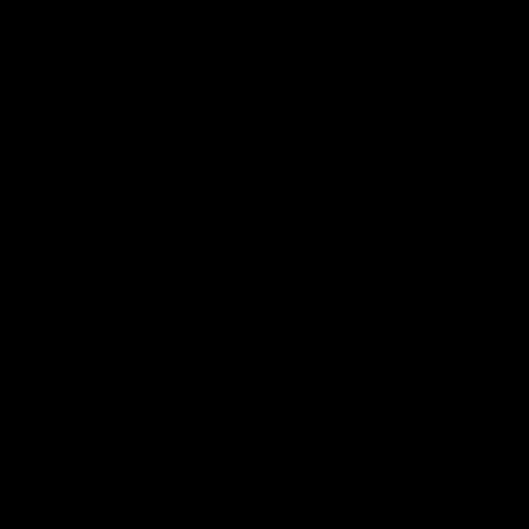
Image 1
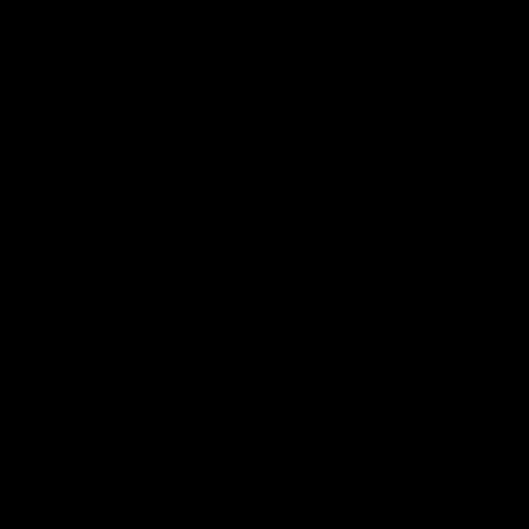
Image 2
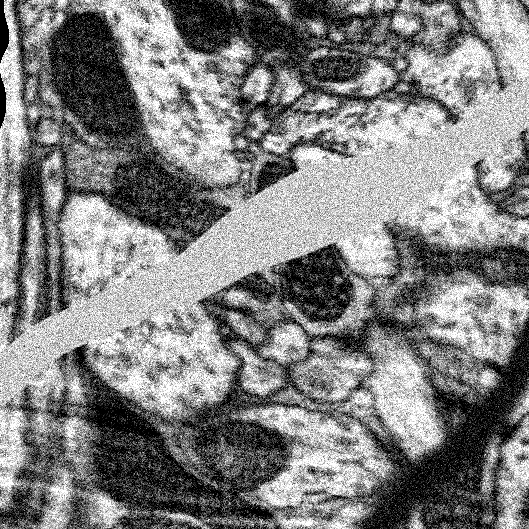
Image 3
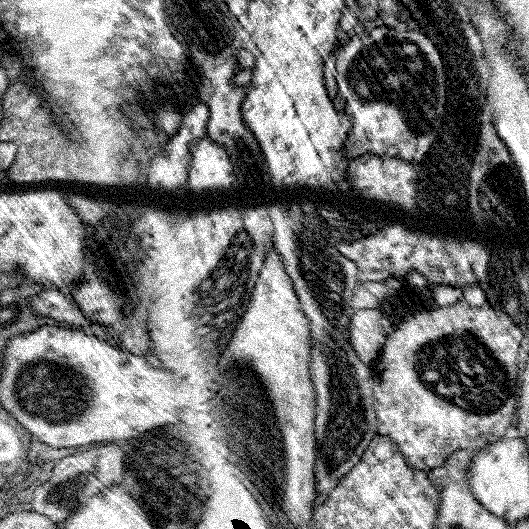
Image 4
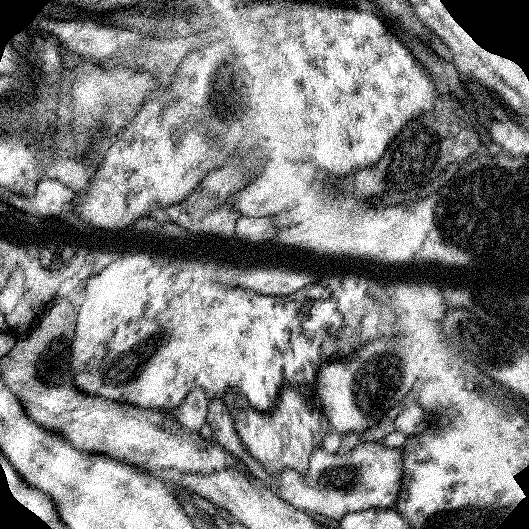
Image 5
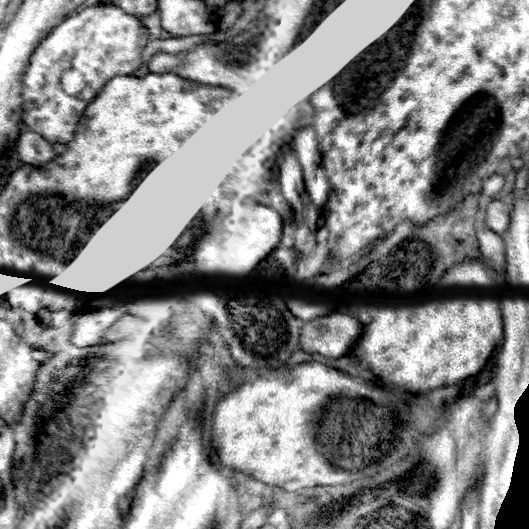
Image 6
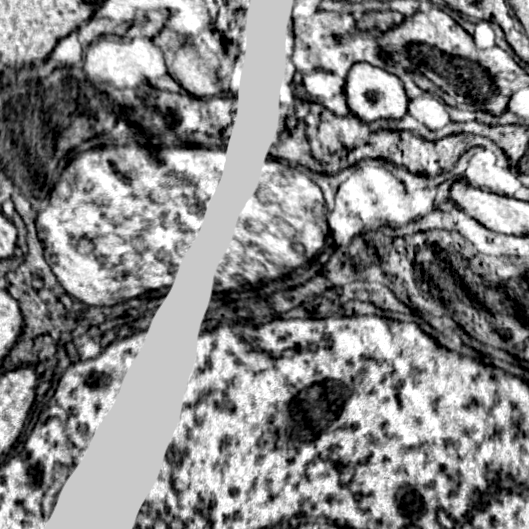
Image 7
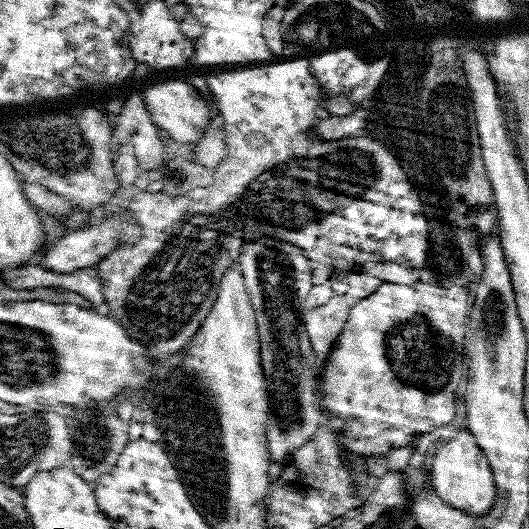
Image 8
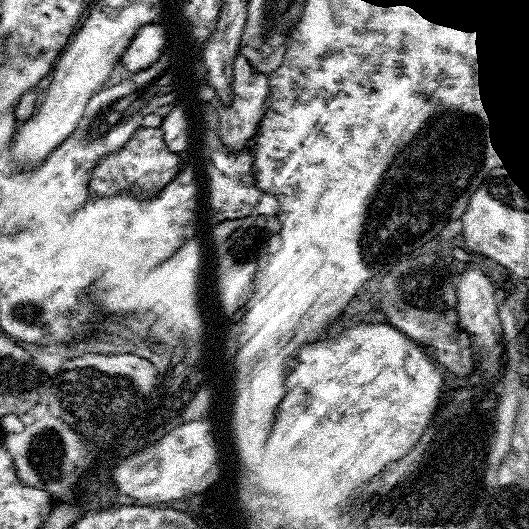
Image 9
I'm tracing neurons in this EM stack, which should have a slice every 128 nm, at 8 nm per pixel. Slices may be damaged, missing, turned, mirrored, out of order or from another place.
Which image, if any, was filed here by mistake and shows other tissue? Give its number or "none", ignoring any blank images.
7

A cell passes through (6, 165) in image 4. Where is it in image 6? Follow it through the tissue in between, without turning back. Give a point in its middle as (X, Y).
(497, 217)

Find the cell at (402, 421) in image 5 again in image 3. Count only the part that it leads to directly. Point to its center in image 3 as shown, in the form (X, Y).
(355, 30)

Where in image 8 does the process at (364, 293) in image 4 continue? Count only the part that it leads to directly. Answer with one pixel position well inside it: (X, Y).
(320, 295)

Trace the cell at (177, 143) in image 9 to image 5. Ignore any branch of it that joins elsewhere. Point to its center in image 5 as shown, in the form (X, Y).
(351, 393)

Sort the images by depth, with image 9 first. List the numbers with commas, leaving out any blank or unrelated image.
9, 5, 3, 6, 8, 4

